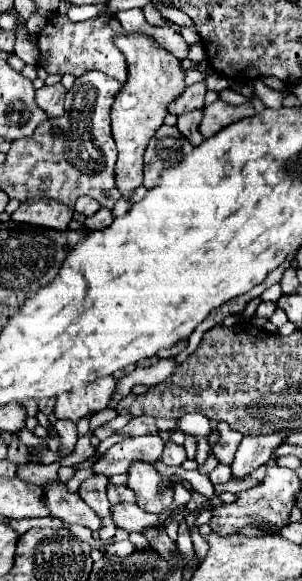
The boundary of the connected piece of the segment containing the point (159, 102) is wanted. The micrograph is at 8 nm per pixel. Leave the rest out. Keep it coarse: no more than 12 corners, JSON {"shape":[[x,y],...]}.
{"shape":[[151,36],[115,46],[127,82],[111,106],[121,194],[143,182],[143,152],[187,84]]}

